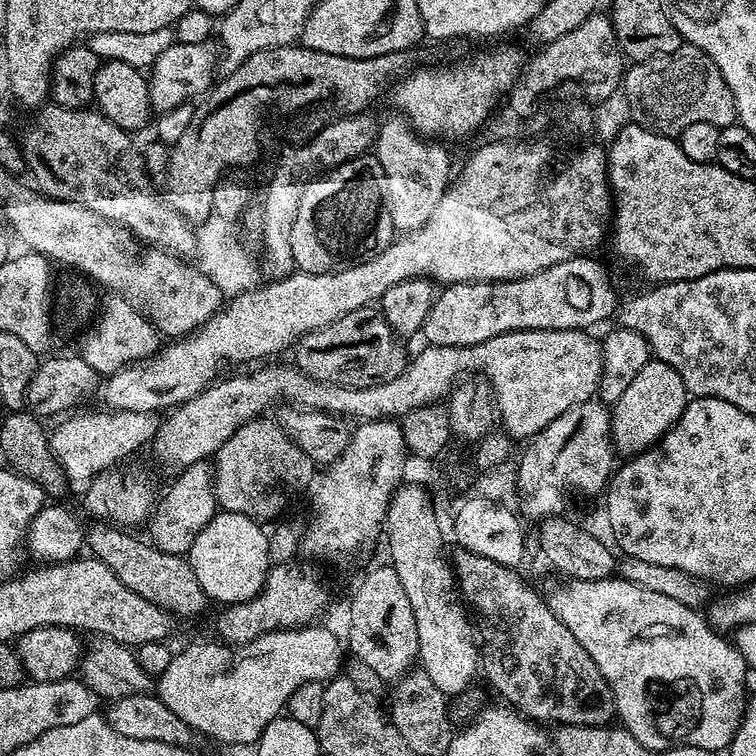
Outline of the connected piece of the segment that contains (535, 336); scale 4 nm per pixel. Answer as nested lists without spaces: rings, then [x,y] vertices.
[[[551,328],[550,330],[534,330],[533,332],[507,332],[501,336],[495,336],[490,338],[481,344],[475,344],[469,348],[451,348],[450,346],[424,346],[424,349],[417,354],[416,357],[409,359],[406,366],[402,370],[402,374],[398,374],[398,378],[390,378],[390,382],[385,384],[379,384],[378,386],[370,386],[369,388],[347,388],[346,386],[338,386],[337,384],[324,384],[320,380],[315,380],[306,375],[306,373],[301,372],[299,368],[295,366],[289,366],[287,368],[284,364],[276,364],[280,362],[272,362],[267,366],[260,366],[257,372],[248,372],[245,376],[232,376],[229,380],[223,380],[223,378],[217,379],[215,382],[208,385],[207,388],[204,388],[199,392],[194,398],[190,398],[186,402],[182,402],[177,406],[177,408],[171,409],[159,421],[159,428],[156,432],[156,435],[153,437],[150,443],[150,451],[152,450],[152,456],[165,468],[166,471],[172,472],[171,474],[178,474],[182,470],[186,470],[186,466],[194,466],[194,462],[199,460],[208,460],[209,458],[215,457],[216,452],[220,447],[223,446],[223,443],[226,442],[232,434],[238,430],[239,427],[246,425],[246,423],[251,422],[252,420],[259,420],[265,415],[264,412],[267,410],[271,404],[276,404],[279,400],[285,400],[285,405],[295,406],[296,408],[309,408],[314,412],[328,412],[332,416],[338,416],[341,418],[349,418],[348,416],[353,416],[353,421],[356,422],[367,422],[370,420],[395,420],[399,421],[406,414],[410,414],[414,410],[418,410],[424,404],[435,404],[437,402],[443,401],[445,397],[453,391],[454,383],[452,384],[452,379],[455,376],[460,376],[463,372],[481,372],[482,375],[486,376],[492,386],[492,401],[493,405],[500,423],[500,420],[504,426],[503,431],[511,438],[522,438],[521,440],[532,439],[533,436],[536,436],[541,430],[545,429],[550,422],[554,421],[555,418],[558,418],[560,414],[564,414],[566,410],[570,409],[571,406],[580,405],[582,402],[591,399],[598,391],[600,385],[600,379],[603,376],[603,347],[598,340],[594,340],[587,331],[577,330],[575,328],[567,328],[566,330],[558,330],[557,328]]]

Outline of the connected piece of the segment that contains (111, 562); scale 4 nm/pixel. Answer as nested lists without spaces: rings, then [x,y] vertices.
[[[116,526],[89,527],[86,532],[86,548],[95,559],[104,563],[134,594],[142,594],[146,602],[154,602],[162,610],[166,610],[174,618],[180,616],[200,616],[210,607],[208,596],[198,586],[198,578],[194,578],[194,570],[188,565],[184,556],[175,556],[169,552],[161,552],[147,539],[135,540],[132,534]]]

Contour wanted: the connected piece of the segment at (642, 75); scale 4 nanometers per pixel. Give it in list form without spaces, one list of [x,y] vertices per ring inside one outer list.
[[[681,43],[678,50],[674,50],[665,56],[655,56],[643,62],[636,62],[625,71],[622,81],[622,96],[628,103],[628,112],[631,123],[642,126],[651,132],[657,132],[663,136],[679,137],[686,126],[693,122],[710,122],[715,128],[725,128],[737,123],[736,103],[734,94],[730,94],[730,86],[726,86],[726,78],[714,66],[714,62],[702,50],[698,50],[693,44]]]

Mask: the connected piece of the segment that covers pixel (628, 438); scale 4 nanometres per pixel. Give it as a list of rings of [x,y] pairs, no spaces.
[[[655,358],[649,359],[642,370],[626,386],[622,398],[611,405],[610,415],[612,418],[611,437],[615,451],[625,452],[625,457],[631,458],[638,452],[645,452],[656,441],[663,438],[665,432],[678,422],[678,418],[684,413],[688,405],[690,393],[682,382],[678,370],[666,366],[666,362]]]

